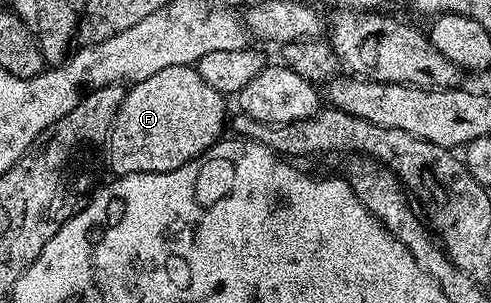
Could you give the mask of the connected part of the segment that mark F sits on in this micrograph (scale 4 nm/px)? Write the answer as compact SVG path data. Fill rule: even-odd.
M192 64L187 66L167 66L167 70L159 70L159 74L151 74L147 78L136 81L126 91L123 98L123 106L119 106L119 114L113 123L113 129L109 132L109 142L107 145L107 168L114 177L126 176L127 174L135 174L136 172L170 172L171 170L179 170L179 166L183 166L187 162L191 162L195 158L199 158L205 153L212 144L216 144L222 139L224 128L227 128L227 116L225 120L225 104L226 97L220 92L211 90L211 86L207 86L207 82L203 82L203 78L199 78L196 67Z

